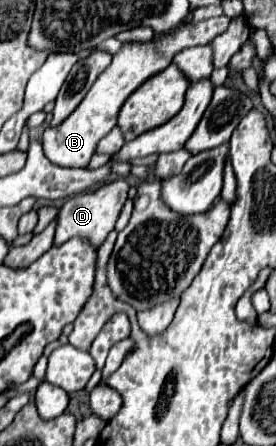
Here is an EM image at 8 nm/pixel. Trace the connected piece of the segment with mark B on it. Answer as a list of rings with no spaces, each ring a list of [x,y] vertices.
[[[229,16],[209,18],[199,24],[181,24],[173,32],[169,32],[161,38],[155,38],[147,44],[135,44],[135,46],[125,44],[113,56],[109,70],[105,70],[95,80],[95,84],[91,86],[91,90],[87,92],[83,102],[73,110],[73,114],[69,114],[69,118],[65,118],[65,122],[61,122],[61,126],[47,126],[45,128],[45,132],[43,132],[45,156],[53,164],[63,164],[69,168],[73,168],[77,164],[89,164],[91,156],[95,154],[97,142],[117,124],[117,112],[123,106],[123,102],[129,98],[129,94],[135,92],[147,78],[165,70],[171,64],[171,58],[179,50],[199,46],[199,44],[209,44],[217,34],[221,34],[229,28],[229,22],[231,22]]]

